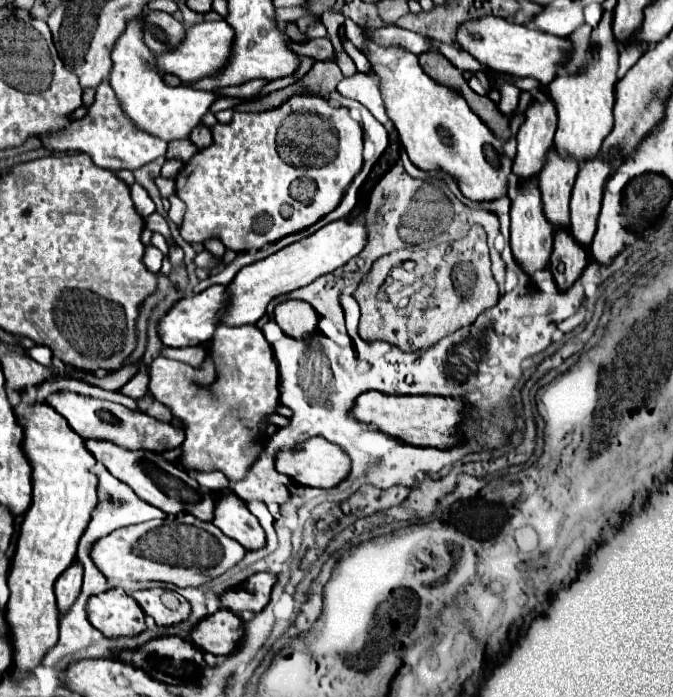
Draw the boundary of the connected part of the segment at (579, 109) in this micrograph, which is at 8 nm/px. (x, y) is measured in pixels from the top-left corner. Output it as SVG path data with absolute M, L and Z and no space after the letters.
M604 11L600 25L592 31L590 41L598 45L596 55L588 55L588 65L576 75L560 75L542 91L554 101L558 129L554 137L556 153L562 157L572 157L578 167L586 161L592 161L598 155L598 149L606 135L614 127L614 87L616 87L616 69L618 69L618 47L616 37L612 35L612 13Z

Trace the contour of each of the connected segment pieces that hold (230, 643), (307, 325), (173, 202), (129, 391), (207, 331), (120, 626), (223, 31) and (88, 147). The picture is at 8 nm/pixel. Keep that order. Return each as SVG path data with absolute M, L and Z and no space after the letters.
M220 609L212 619L204 619L204 623L192 631L192 641L212 655L232 655L242 639L244 623L228 609Z
M280 303L274 311L278 327L292 339L306 339L316 333L318 315L308 307L308 303Z
M170 197L170 211L168 211L168 215L170 215L170 219L172 219L176 225L182 223L184 209L186 209L186 205L184 205L178 197Z
M140 361L140 371L120 389L120 393L122 393L122 395L128 395L128 397L132 397L132 399L138 399L138 397L146 395L146 391L148 391L148 375L146 375L144 363Z
M212 285L206 291L180 299L160 321L158 331L160 339L168 347L190 347L190 345L204 345L212 339L214 329L222 321L224 309L228 301L228 287L226 285Z
M110 589L88 601L90 623L110 639L134 637L146 629L146 615L140 605L122 589Z
M204 21L188 29L186 39L178 45L178 49L168 51L164 55L156 55L158 67L164 73L178 75L182 81L200 81L206 77L216 77L230 61L232 43L234 43L234 29L226 21Z
M102 81L96 89L96 99L92 103L92 107L88 109L88 115L74 121L70 125L68 131L60 131L52 137L44 137L42 139L44 147L48 149L58 149L58 151L82 151L86 155L90 155L90 159L102 167L102 169L110 169L110 171L120 171L120 169L140 169L144 165L148 165L150 161L154 161L160 155L166 155L168 143L138 129L128 115L122 111L120 101L114 93L114 89L110 87L110 81Z

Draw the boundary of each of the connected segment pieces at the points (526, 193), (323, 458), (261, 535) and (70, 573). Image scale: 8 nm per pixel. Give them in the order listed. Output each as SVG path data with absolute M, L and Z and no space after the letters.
M532 181L528 187L524 187L524 191L518 191L516 193L516 199L512 201L512 211L510 211L510 217L512 217L512 227L510 227L510 247L512 247L512 255L514 255L514 261L518 263L518 267L528 275L528 279L534 283L536 287L536 281L534 281L534 273L544 269L550 261L550 253L552 253L552 239L554 239L554 229L552 225L544 219L544 211L542 211L542 199L540 199L540 191L538 191L538 185Z
M312 437L312 439L304 441L302 445L298 445L294 451L280 451L278 459L276 459L276 469L280 473L288 475L298 485L318 487L318 489L332 489L340 481L344 481L348 477L348 473L350 473L350 457L342 447L330 443L330 441L322 439L322 437Z
M222 491L218 495L214 525L224 535L238 541L246 551L256 551L266 545L266 533L258 519L230 491Z
M72 563L68 567L68 571L64 571L64 575L60 575L60 579L56 579L54 591L56 591L58 609L60 609L62 615L66 615L70 611L72 603L78 599L80 585L82 585L82 567L80 567L80 563Z

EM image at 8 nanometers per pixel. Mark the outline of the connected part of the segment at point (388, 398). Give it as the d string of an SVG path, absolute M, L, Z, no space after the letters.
M366 391L356 399L352 407L352 415L362 423L374 423L380 431L402 439L404 443L418 447L438 447L452 449L460 445L460 437L456 427L462 423L466 413L466 403L452 397L436 397L436 395L384 395L378 391Z

